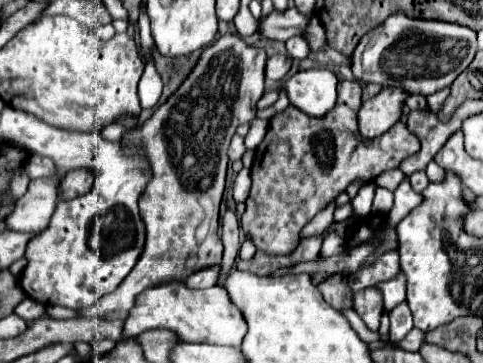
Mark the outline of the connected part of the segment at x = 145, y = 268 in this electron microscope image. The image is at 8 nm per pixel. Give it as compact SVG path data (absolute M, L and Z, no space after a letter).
M225 34L217 38L211 46L203 50L197 64L183 80L183 84L167 98L165 104L157 106L153 116L143 122L143 126L129 130L123 134L121 142L125 144L127 154L141 154L147 158L151 178L139 198L139 212L145 222L147 240L141 258L135 268L123 280L119 290L107 294L99 300L97 306L81 310L77 316L81 318L107 318L107 320L125 320L129 310L135 306L137 296L145 288L153 288L173 280L185 280L189 274L221 264L223 244L219 236L219 204L225 188L225 172L227 172L227 146L235 134L239 124L247 124L257 114L257 100L263 96L263 70L265 70L267 54L263 48L245 44L239 36Z

